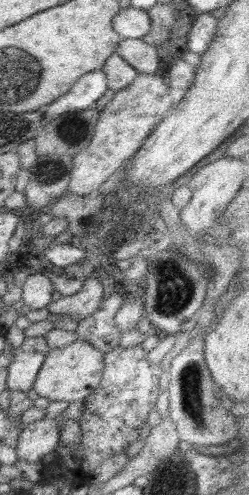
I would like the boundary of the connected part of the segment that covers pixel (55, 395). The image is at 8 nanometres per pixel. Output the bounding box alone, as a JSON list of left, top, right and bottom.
[34,339,104,403]

